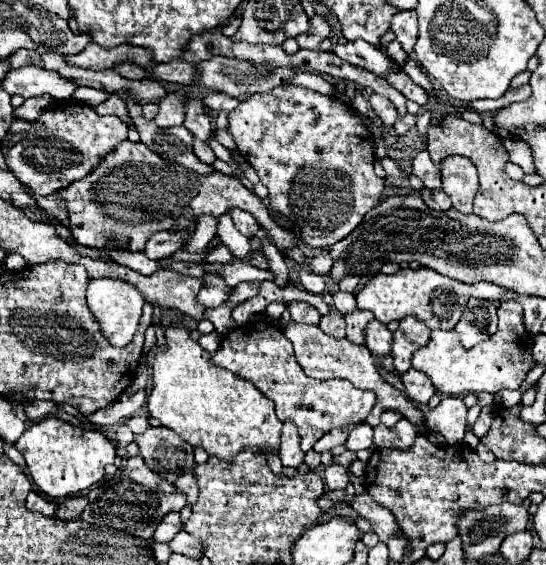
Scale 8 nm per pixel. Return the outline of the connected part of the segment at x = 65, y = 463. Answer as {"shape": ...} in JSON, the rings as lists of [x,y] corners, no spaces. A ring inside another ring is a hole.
{"shape":[[[54,416],[30,424],[18,438],[16,448],[22,452],[36,486],[50,498],[66,498],[100,482],[104,466],[112,464],[116,458],[116,444],[108,440],[106,434],[72,426]]]}

